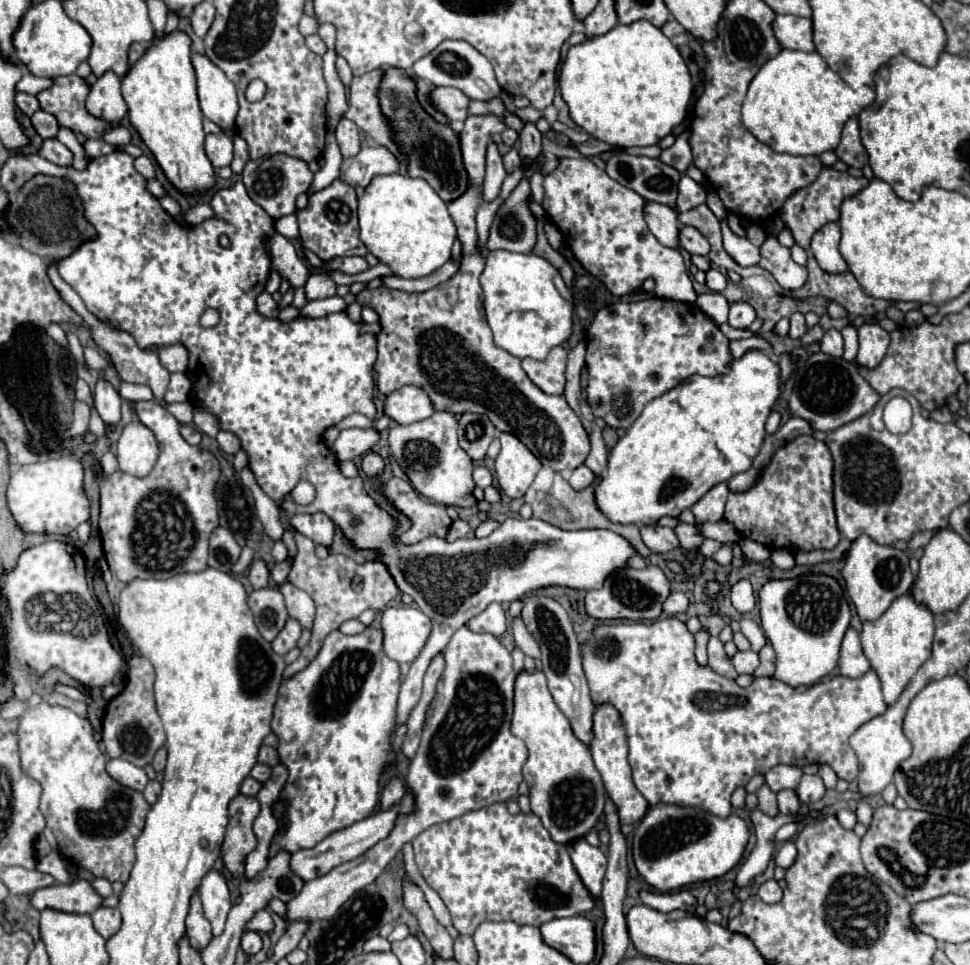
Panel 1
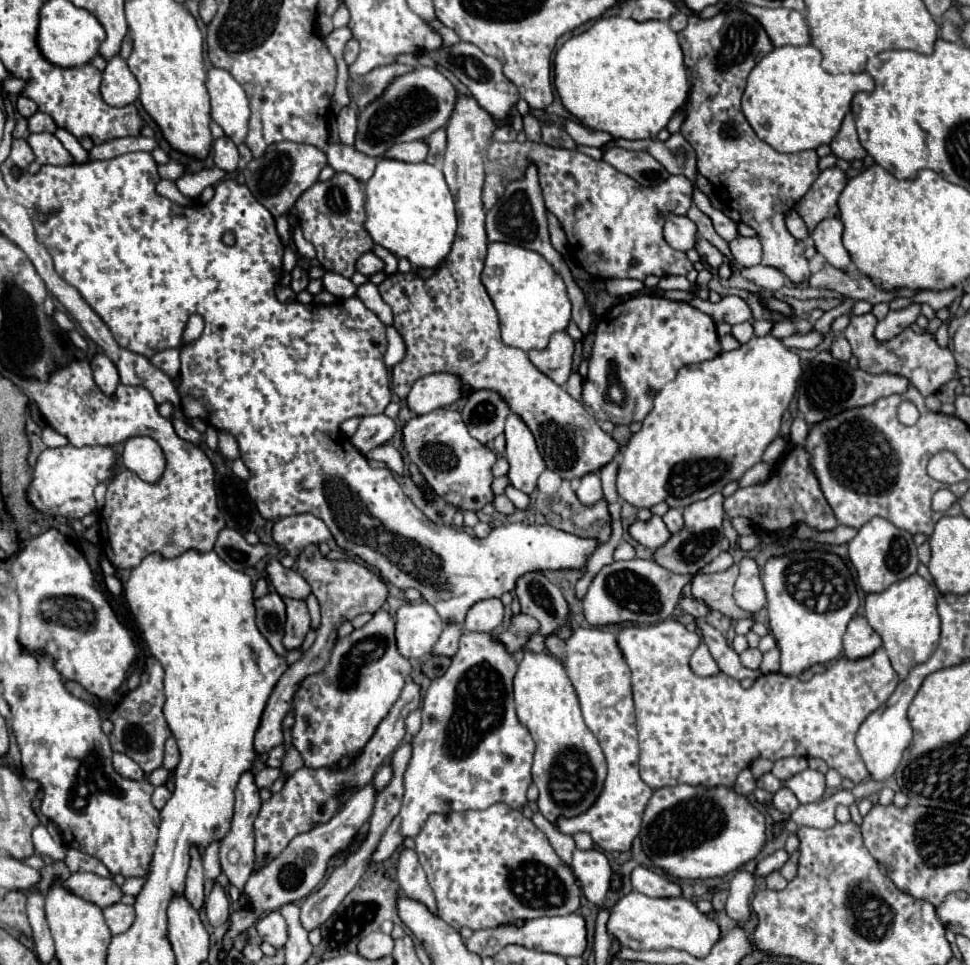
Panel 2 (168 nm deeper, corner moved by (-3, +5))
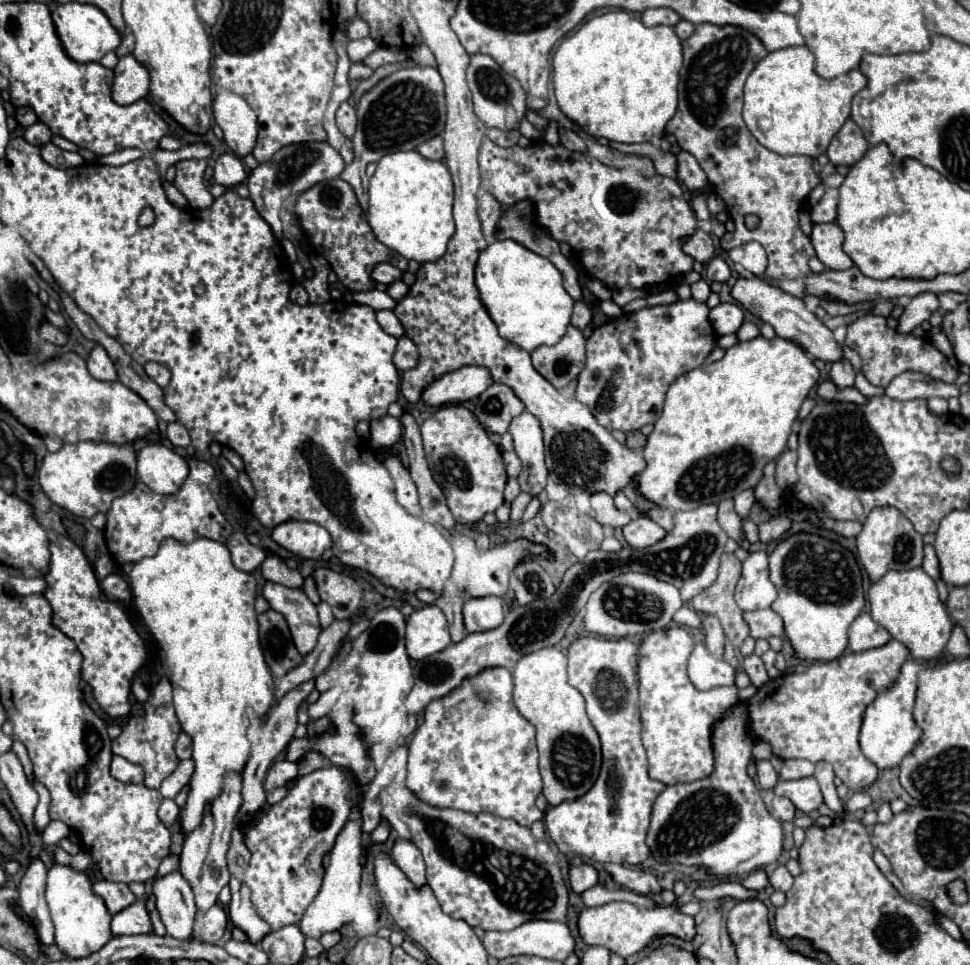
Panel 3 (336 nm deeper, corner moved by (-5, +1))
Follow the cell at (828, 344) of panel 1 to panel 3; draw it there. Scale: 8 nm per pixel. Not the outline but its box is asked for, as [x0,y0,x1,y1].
[831,359,855,387]

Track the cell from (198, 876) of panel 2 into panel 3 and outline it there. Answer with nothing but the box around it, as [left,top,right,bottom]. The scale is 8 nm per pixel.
[179,807,213,883]

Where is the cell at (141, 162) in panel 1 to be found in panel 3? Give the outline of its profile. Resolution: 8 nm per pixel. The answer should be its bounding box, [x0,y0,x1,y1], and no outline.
[173,159,213,209]

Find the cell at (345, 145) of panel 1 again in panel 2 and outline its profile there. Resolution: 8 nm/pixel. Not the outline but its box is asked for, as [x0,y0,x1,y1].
[337,107,357,145]

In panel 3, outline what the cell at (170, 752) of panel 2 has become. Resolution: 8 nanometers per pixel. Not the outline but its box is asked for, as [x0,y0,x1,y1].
[175,733,191,759]

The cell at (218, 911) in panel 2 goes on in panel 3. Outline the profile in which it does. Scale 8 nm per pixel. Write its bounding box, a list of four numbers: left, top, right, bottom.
[201,903,227,943]

